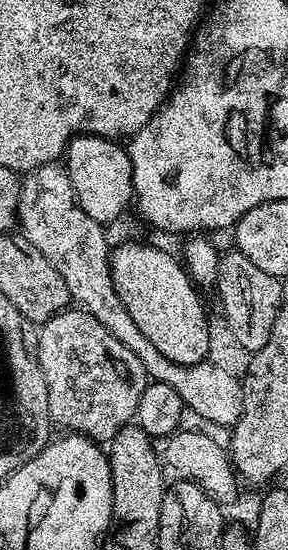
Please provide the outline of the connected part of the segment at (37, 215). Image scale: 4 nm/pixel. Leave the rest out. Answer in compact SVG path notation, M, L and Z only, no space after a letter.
M60 164L44 165L24 174L17 204L19 233L24 240L31 243L39 251L43 251L43 259L63 275L63 283L67 283L70 298L80 308L86 309L95 319L102 323L121 343L135 352L144 367L145 374L153 381L167 383L179 395L185 408L198 412L204 419L222 427L237 424L243 411L243 385L235 375L223 371L208 359L197 365L180 365L161 351L151 339L147 339L131 319L127 307L123 307L123 299L115 291L115 283L111 275L109 258L111 244L105 238L106 226L100 225L79 203L73 194L71 179Z

